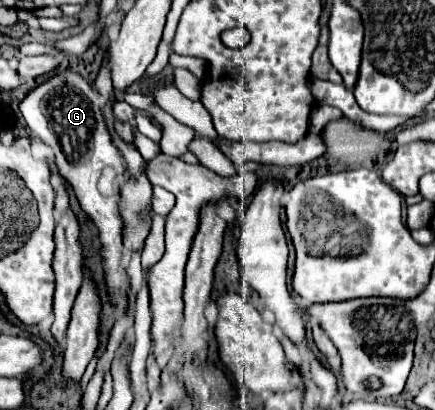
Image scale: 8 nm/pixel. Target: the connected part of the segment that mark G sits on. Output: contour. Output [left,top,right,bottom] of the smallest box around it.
[19,69,131,309]

